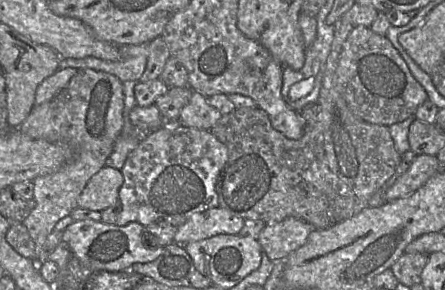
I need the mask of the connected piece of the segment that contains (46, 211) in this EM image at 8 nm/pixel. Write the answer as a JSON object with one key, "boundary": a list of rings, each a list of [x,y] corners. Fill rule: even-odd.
{"boundary":[[[78,69],[67,86],[53,99],[34,106],[18,130],[30,138],[62,143],[71,150],[71,160],[58,171],[35,178],[35,206],[22,222],[36,248],[36,260],[56,223],[78,207],[78,197],[90,178],[105,166],[124,125],[123,83],[115,75],[93,69]]]}

